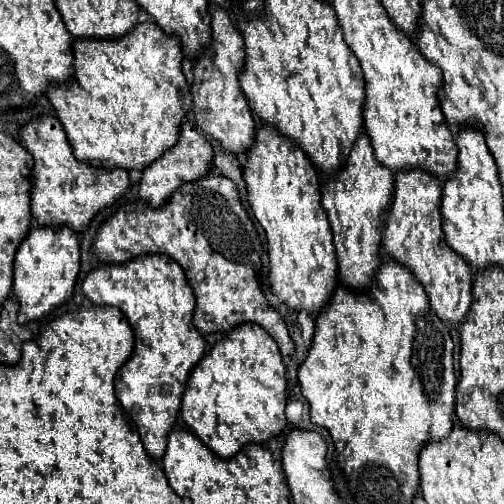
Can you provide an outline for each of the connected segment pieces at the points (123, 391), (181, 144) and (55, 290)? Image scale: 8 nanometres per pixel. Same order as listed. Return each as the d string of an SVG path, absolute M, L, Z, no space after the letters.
M164 254L138 256L118 266L94 268L82 290L96 306L118 308L134 330L136 346L116 376L116 398L136 422L146 452L160 460L166 452L168 434L176 424L188 376L206 354L206 340L192 324L196 300L184 270Z
M188 122L182 124L180 130L180 138L178 144L172 146L168 152L164 152L162 158L158 158L156 162L152 162L144 172L142 172L142 182L140 182L140 196L146 198L146 202L154 208L162 208L162 204L166 204L166 200L170 200L170 196L188 182L200 180L204 178L210 168L212 168L212 160L214 160L214 150L210 146L210 142L198 134Z
M32 228L14 260L14 294L20 304L18 322L40 320L54 308L62 306L74 294L80 272L80 246L70 228Z

